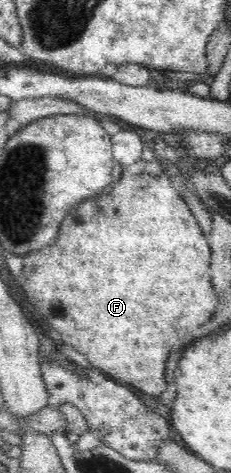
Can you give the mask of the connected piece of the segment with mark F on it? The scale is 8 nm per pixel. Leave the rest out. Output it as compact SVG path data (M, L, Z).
M142 159L123 169L121 179L115 183L113 191L102 196L89 198L73 207L65 216L63 223L60 225L57 239L55 243L39 249L39 251L31 251L22 255L23 273L21 280L17 283L21 284L25 290L25 295L29 302L39 311L48 325L53 325L51 332L57 331L57 341L61 339L63 343L75 347L80 361L87 366L100 369L105 373L106 377L113 378L121 385L131 385L143 394L151 396L160 396L167 391L167 383L165 383L165 365L171 357L171 351L177 347L177 343L187 337L187 333L199 329L203 323L207 323L211 319L211 315L215 313L215 290L213 290L213 282L211 282L211 271L209 271L209 261L211 261L211 247L209 241L205 239L203 231L197 219L193 216L189 205L185 199L173 188L169 177L164 169L159 165L157 159L145 162Z

